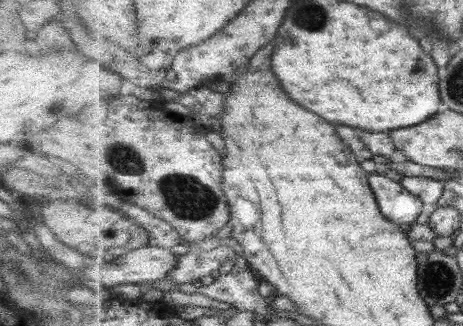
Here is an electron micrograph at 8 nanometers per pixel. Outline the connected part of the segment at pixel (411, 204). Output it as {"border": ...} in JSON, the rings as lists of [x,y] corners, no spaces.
{"border":[[[370,173],[370,187],[378,199],[379,208],[391,221],[414,225],[421,212],[425,211],[422,199],[411,193],[403,183],[391,180],[386,175]]]}

